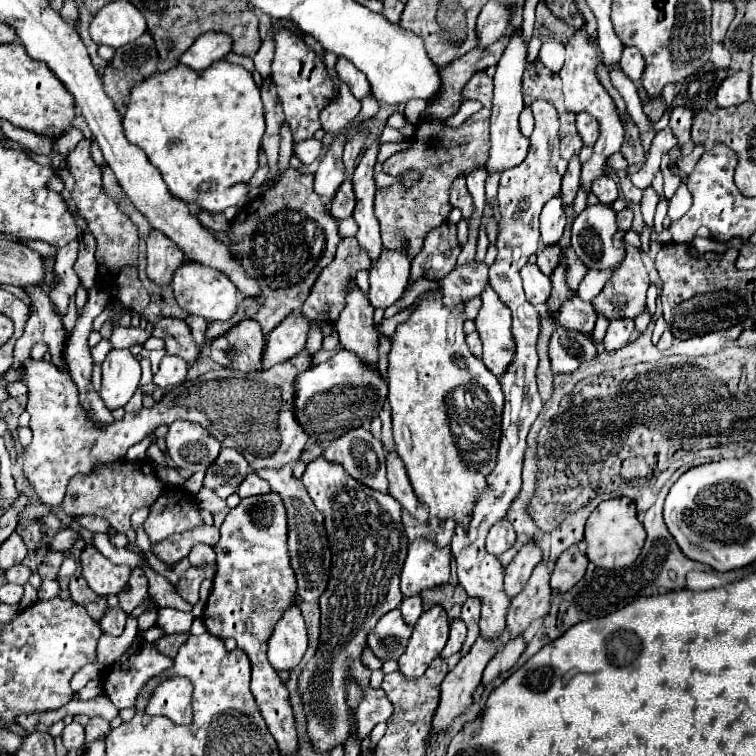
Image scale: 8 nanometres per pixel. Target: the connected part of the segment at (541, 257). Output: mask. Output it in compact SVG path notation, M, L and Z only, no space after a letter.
M557 245L557 247L545 247L543 251L537 251L537 265L539 265L539 269L547 277L555 271L555 267L557 267L557 263L561 259L561 253L563 253L561 245Z

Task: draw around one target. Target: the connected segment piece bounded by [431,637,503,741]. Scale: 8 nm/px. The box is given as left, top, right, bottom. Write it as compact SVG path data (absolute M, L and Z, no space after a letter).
M497 637L497 639L477 639L471 647L471 651L461 657L461 661L447 673L445 681L441 683L441 703L439 703L439 709L435 713L435 719L433 719L433 737L431 741L437 739L437 733L439 731L445 731L449 727L449 723L461 715L461 711L465 711L471 701L473 701L473 691L477 689L477 685L481 683L481 675L483 675L483 669L487 667L487 663L493 659L493 655L497 653L497 649L501 647L503 639Z

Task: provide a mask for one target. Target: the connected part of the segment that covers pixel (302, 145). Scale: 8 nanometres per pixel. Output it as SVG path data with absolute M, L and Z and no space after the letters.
M314 138L293 145L293 152L303 164L312 163L321 153L322 143Z

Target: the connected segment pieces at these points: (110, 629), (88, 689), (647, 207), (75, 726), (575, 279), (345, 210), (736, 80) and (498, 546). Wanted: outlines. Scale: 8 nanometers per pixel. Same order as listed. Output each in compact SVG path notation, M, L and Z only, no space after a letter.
M117 605L117 607L107 607L99 623L101 623L103 633L121 635L125 629L125 619L127 619L127 613Z
M91 680L89 681L84 688L82 688L77 694L76 697L79 700L86 701L96 697L97 695L103 692L102 684L100 680Z
M645 187L643 189L643 199L641 199L641 212L648 228L654 227L657 203L659 203L659 195L655 193L655 189L653 187Z
M75 721L69 723L69 725L65 725L61 739L63 739L63 745L65 745L67 749L77 749L77 747L81 747L81 743L85 741L83 727L81 727L79 723L75 723Z
M567 247L567 249L565 249L565 269L567 269L565 279L567 279L567 283L569 283L569 289L571 289L571 291L577 291L581 279L583 279L585 273L587 273L587 267L577 259L573 247Z
M343 181L341 187L337 189L337 195L331 199L331 215L341 221L341 219L347 219L353 215L353 207L355 207L355 195L353 195L353 185L351 181Z
M737 71L731 73L719 87L715 101L719 107L731 107L731 105L741 105L749 101L749 73L747 71Z
M501 519L499 523L495 523L491 527L491 531L487 535L487 541L485 541L485 549L491 555L501 555L507 549L511 549L513 543L515 543L515 529L507 519Z

